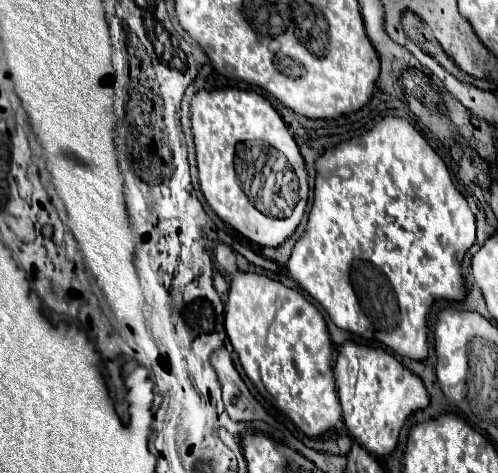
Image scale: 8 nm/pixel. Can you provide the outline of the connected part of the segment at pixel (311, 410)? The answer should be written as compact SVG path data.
M217 244L215 262L229 278L225 332L247 378L261 396L269 398L307 436L331 430L341 418L341 404L333 378L333 342L321 312L303 294L277 280L263 274L239 272L235 254L227 244Z

